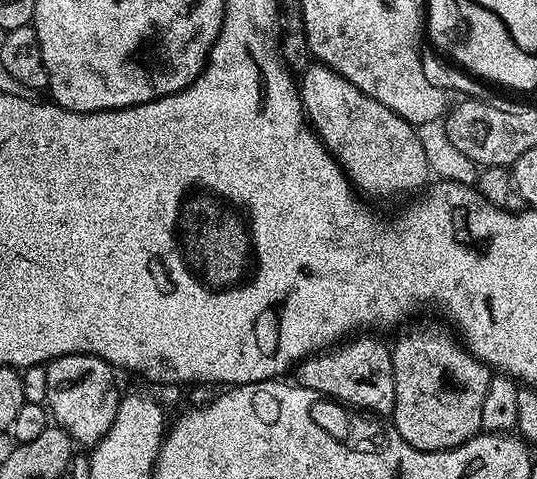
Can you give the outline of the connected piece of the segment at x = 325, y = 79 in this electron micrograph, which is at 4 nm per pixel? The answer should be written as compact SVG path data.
M321 63L307 65L300 74L298 94L302 96L302 110L306 112L310 128L318 134L322 146L333 155L351 185L363 198L398 197L401 193L417 194L427 188L432 174L428 159L424 155L424 147L420 147L417 128L396 115L396 111L384 107L384 103L376 103L376 99L364 95L360 87L348 83L348 79Z

